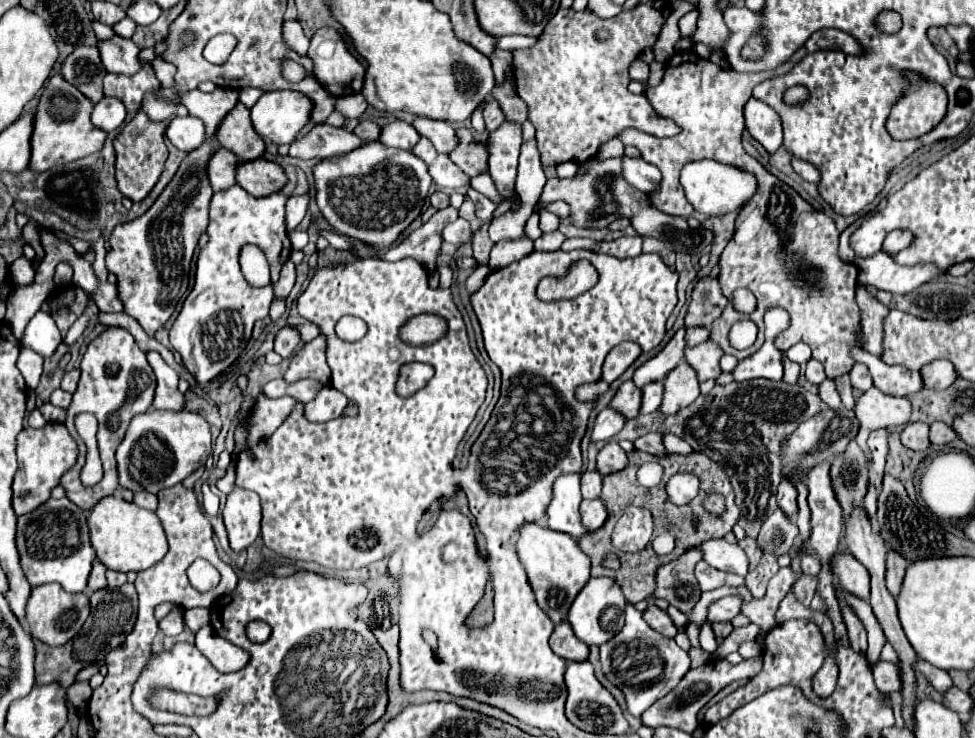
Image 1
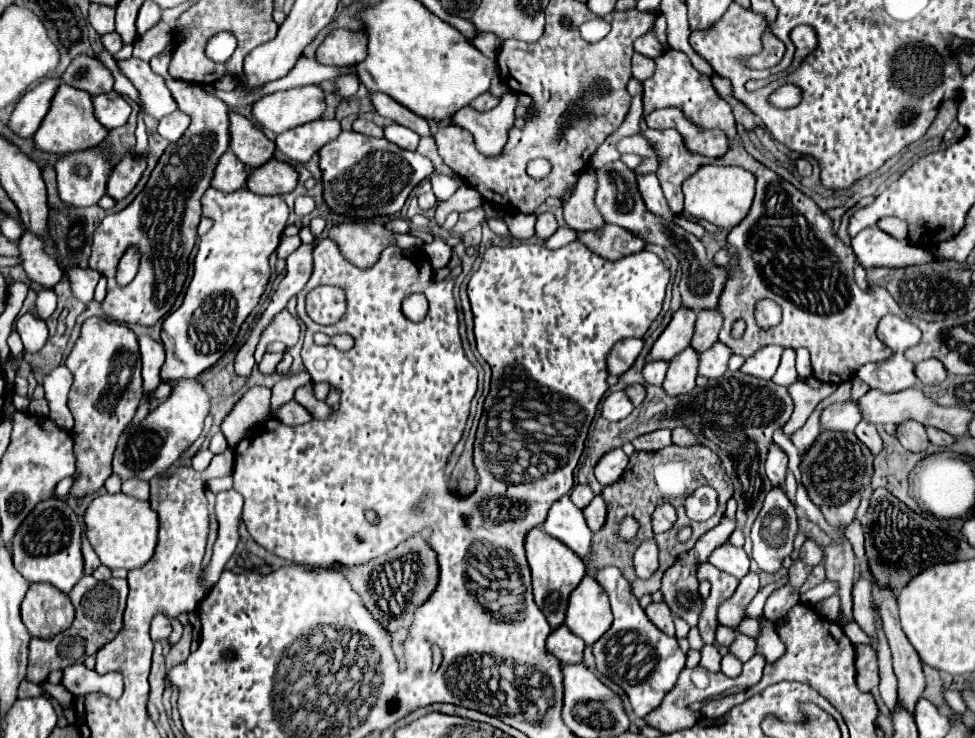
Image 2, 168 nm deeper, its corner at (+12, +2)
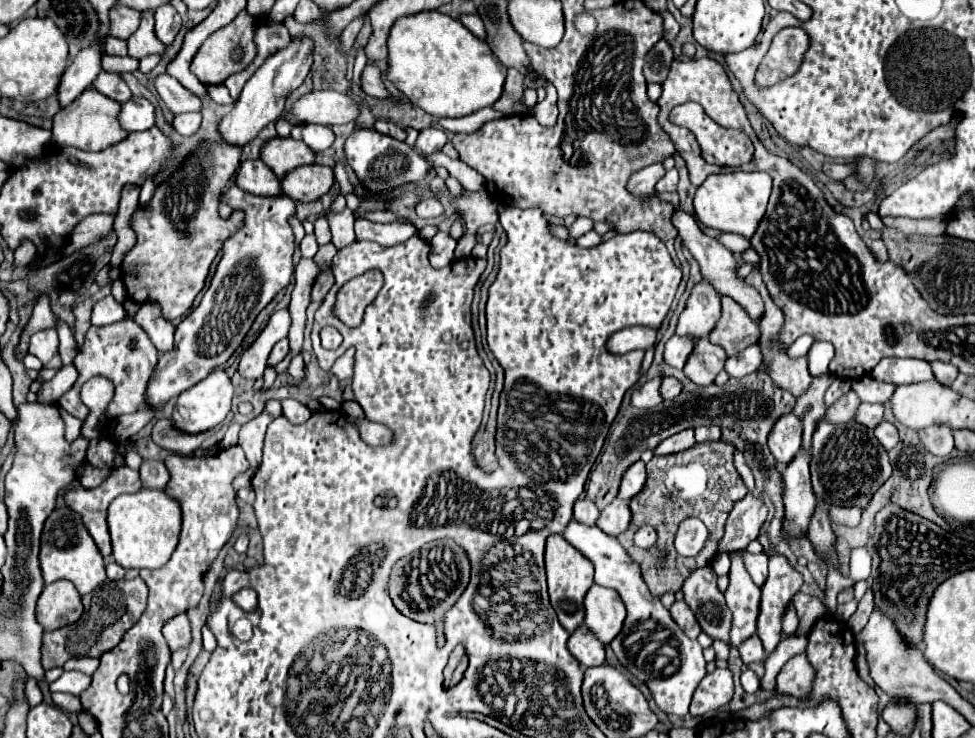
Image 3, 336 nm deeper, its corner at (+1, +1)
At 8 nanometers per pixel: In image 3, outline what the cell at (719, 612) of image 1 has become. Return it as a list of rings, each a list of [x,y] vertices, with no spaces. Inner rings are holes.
[[[785,557],[769,559],[769,575],[761,587],[761,603],[757,617],[757,637],[763,641],[767,653],[771,653],[781,641],[781,615],[793,595],[801,589],[803,577],[797,573]]]

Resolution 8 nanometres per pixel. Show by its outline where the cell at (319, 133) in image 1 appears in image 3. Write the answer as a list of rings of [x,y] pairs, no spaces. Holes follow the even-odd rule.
[[[295,125],[291,129],[291,137],[293,139],[301,139],[311,151],[321,153],[325,149],[329,149],[335,141],[335,133],[331,131],[331,127],[325,125]]]

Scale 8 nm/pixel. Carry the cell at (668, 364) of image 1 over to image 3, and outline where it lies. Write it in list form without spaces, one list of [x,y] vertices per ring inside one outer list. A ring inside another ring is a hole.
[[[697,283],[687,299],[687,307],[679,317],[679,325],[675,329],[677,335],[687,335],[693,341],[707,337],[715,323],[719,321],[719,295],[709,283]]]

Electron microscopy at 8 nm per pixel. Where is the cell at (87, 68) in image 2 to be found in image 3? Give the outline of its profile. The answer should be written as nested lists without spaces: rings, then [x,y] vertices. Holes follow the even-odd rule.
[[[101,71],[91,87],[97,89],[99,93],[111,97],[113,101],[119,101],[119,103],[125,103],[131,97],[131,91],[129,91],[127,83],[121,79],[121,75],[109,73],[109,71]]]

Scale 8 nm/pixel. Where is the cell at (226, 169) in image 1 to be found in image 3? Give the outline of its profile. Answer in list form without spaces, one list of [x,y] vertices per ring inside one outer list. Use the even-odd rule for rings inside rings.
[[[249,159],[243,161],[235,183],[245,191],[245,193],[253,193],[253,195],[279,195],[279,179],[273,175],[273,171],[269,167],[265,167],[265,163],[261,159]]]

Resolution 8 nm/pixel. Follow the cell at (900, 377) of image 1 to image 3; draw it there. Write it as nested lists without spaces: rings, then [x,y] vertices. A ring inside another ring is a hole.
[[[881,359],[871,371],[871,379],[893,385],[911,385],[933,379],[931,365],[921,359]]]

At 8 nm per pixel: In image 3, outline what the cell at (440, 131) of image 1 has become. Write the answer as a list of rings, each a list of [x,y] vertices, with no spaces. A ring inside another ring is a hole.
[[[367,65],[367,67],[365,67],[365,71],[363,71],[363,75],[361,75],[361,89],[363,89],[367,95],[377,97],[377,99],[381,99],[381,101],[389,99],[389,101],[393,101],[393,103],[401,103],[401,101],[397,101],[397,99],[385,89],[385,85],[383,85],[383,81],[381,81],[381,69],[377,69],[375,65]]]

